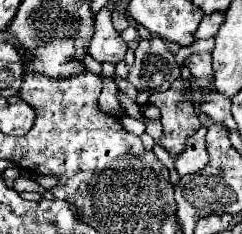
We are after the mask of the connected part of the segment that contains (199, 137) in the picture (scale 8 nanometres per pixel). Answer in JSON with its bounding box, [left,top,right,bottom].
[173,127,209,175]

